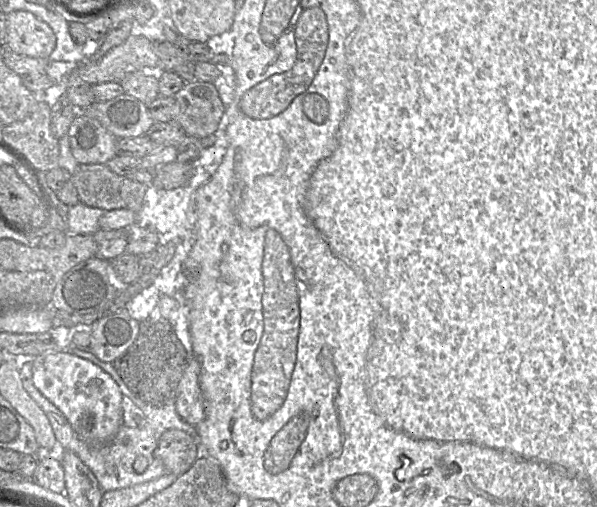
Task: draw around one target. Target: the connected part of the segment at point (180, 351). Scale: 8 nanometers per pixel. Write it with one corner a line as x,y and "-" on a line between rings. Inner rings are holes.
164,319
139,322
138,335
128,350
112,362
126,386
144,402
161,407
174,399
190,354
178,338
171,323

